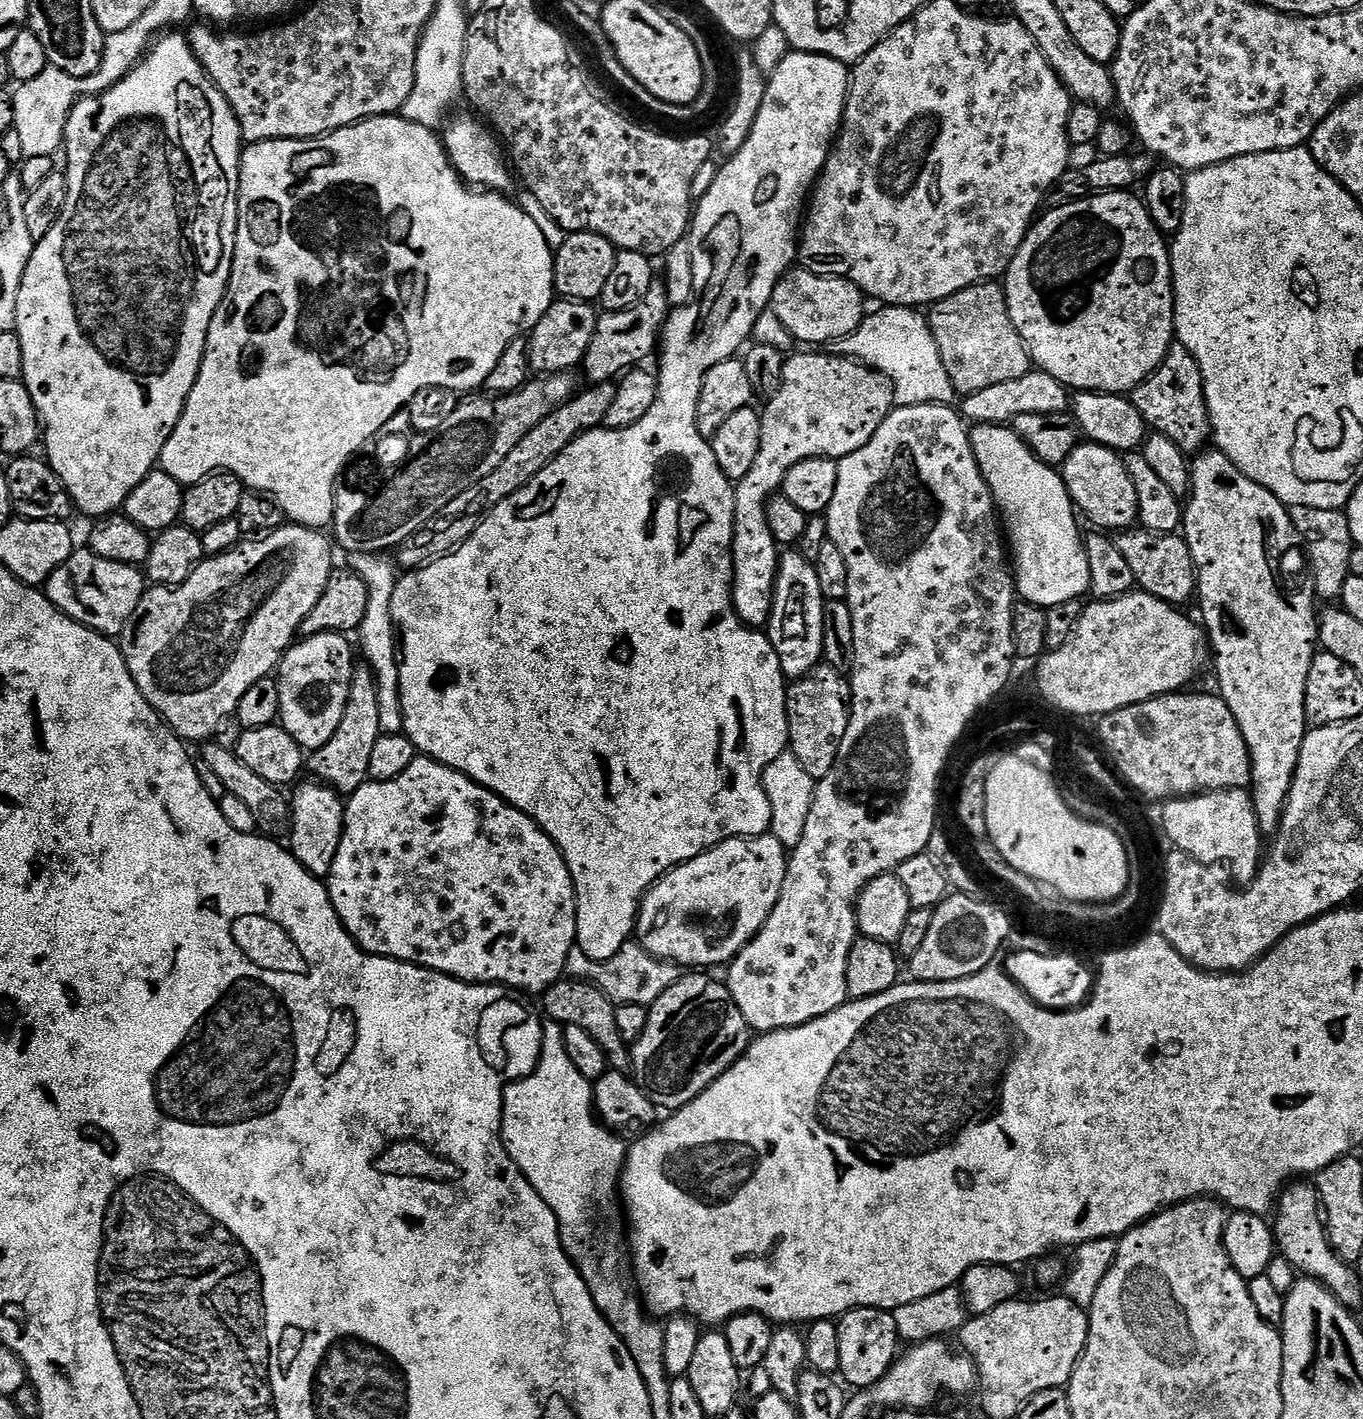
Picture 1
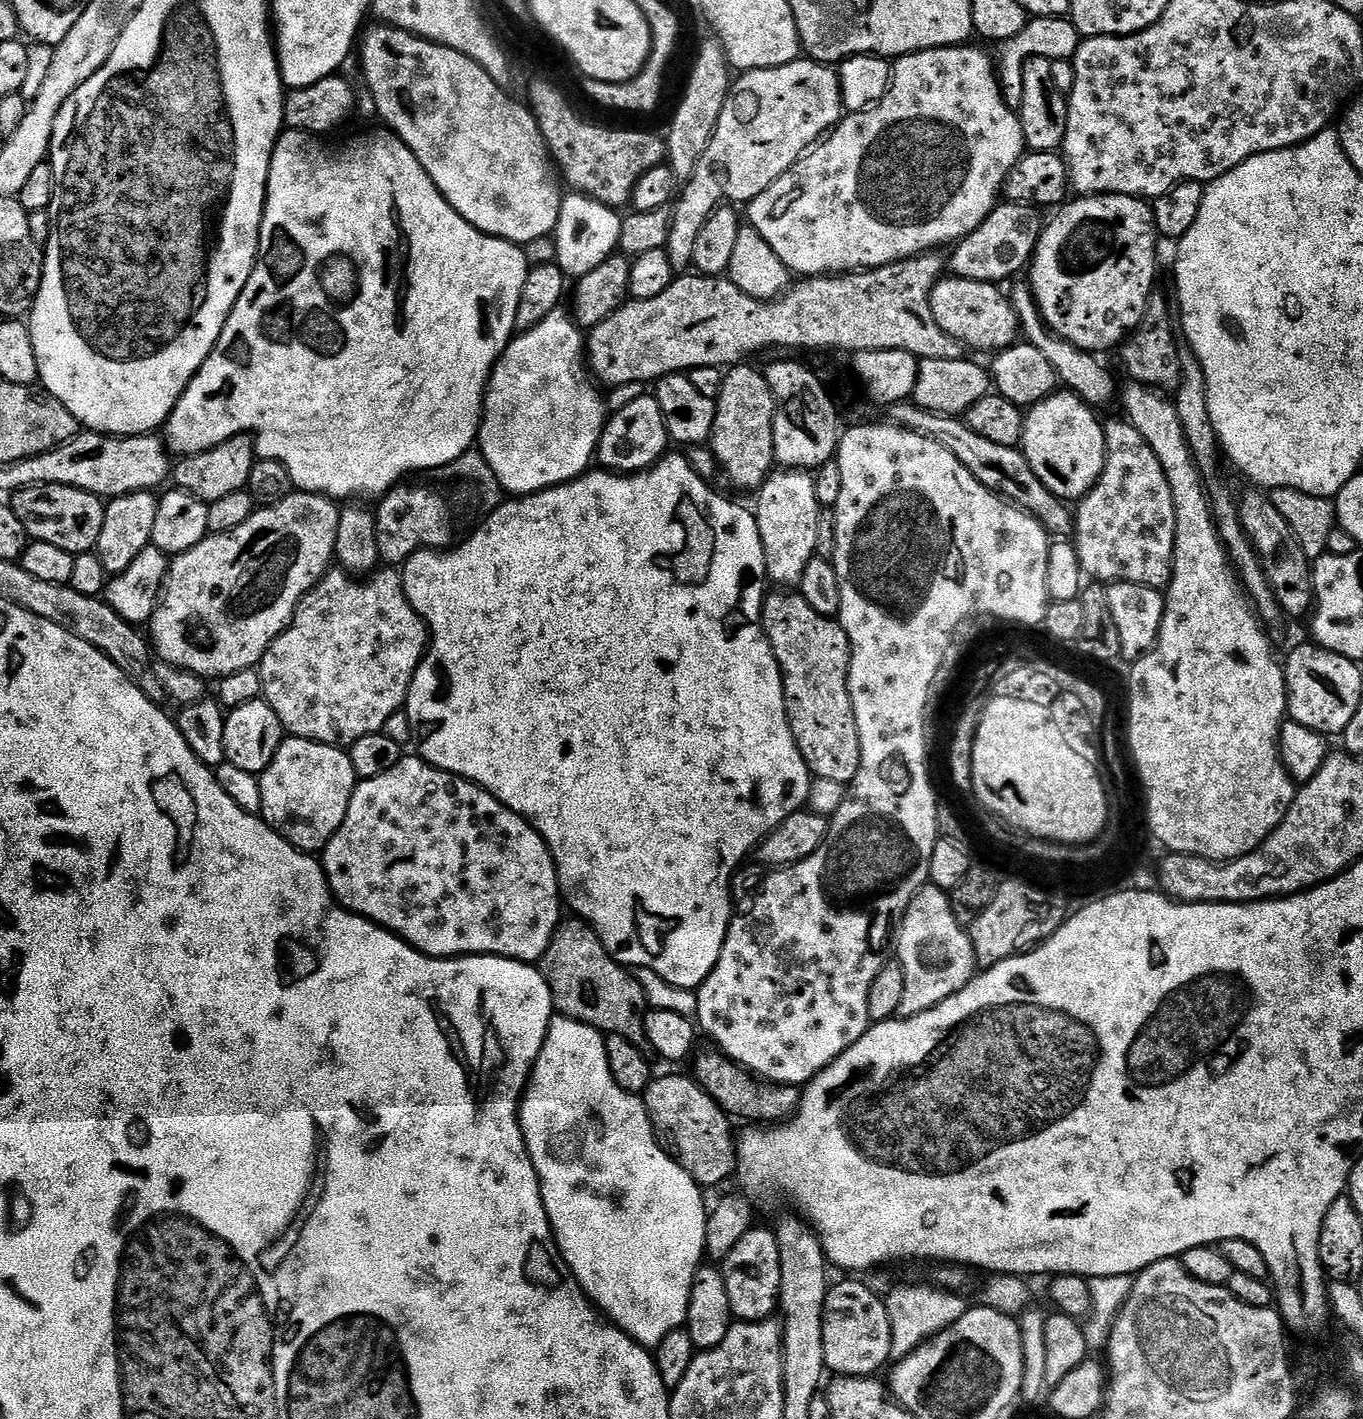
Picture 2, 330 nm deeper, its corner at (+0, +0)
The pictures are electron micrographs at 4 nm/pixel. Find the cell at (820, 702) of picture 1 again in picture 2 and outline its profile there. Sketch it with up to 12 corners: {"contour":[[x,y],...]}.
{"contour":[[764,597],[790,730],[815,778],[862,762],[839,619]]}

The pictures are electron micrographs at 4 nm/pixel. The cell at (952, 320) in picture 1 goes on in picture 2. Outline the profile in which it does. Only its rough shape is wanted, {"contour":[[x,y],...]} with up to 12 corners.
{"contour":[[949,275],[934,322],[971,349],[1003,352],[1020,319],[995,284]]}

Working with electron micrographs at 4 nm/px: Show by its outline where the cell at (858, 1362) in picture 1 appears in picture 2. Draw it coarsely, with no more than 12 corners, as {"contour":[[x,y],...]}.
{"contour":[[859,1279],[828,1289],[824,1366],[877,1375],[893,1359],[888,1305]]}

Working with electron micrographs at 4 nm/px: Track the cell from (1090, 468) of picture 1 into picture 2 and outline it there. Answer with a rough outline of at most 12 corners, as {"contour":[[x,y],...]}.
{"contour":[[1057,390],[1027,409],[1022,451],[1065,502],[1104,469],[1104,424]]}

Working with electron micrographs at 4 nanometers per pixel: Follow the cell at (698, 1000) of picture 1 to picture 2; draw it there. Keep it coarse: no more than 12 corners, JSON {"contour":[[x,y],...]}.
{"contour":[[719,1050],[694,1079],[729,1117],[784,1122],[795,1087],[761,1082]]}

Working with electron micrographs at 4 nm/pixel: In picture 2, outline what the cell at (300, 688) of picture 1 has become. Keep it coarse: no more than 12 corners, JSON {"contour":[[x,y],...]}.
{"contour":[[332,570],[260,661],[289,737],[350,746],[429,648],[403,575]]}

